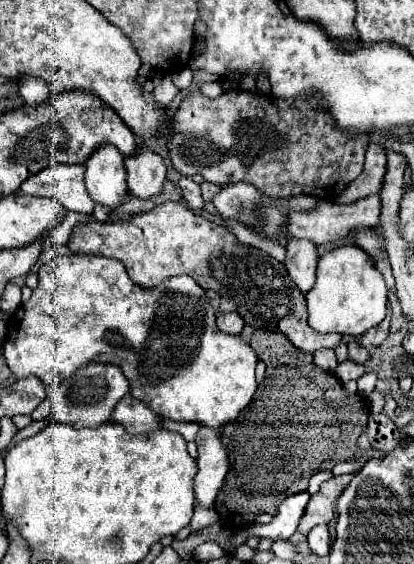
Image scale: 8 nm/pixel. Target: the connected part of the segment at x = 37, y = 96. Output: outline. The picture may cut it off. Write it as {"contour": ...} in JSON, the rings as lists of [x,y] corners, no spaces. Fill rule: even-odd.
{"contour":[[[26,81],[26,85],[18,85],[18,91],[26,105],[36,107],[50,101],[50,89],[44,81]]]}

